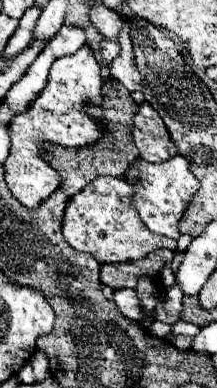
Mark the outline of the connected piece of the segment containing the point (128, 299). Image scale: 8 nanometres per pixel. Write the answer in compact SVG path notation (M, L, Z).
M133 289L115 291L113 295L115 295L115 297L113 297L115 305L117 305L117 307L119 307L119 311L121 311L123 315L127 315L129 319L133 319L133 321L141 321L141 319L145 319L145 317L147 317L147 315L145 315L145 311L143 311L143 307L139 305L137 293L135 293Z

